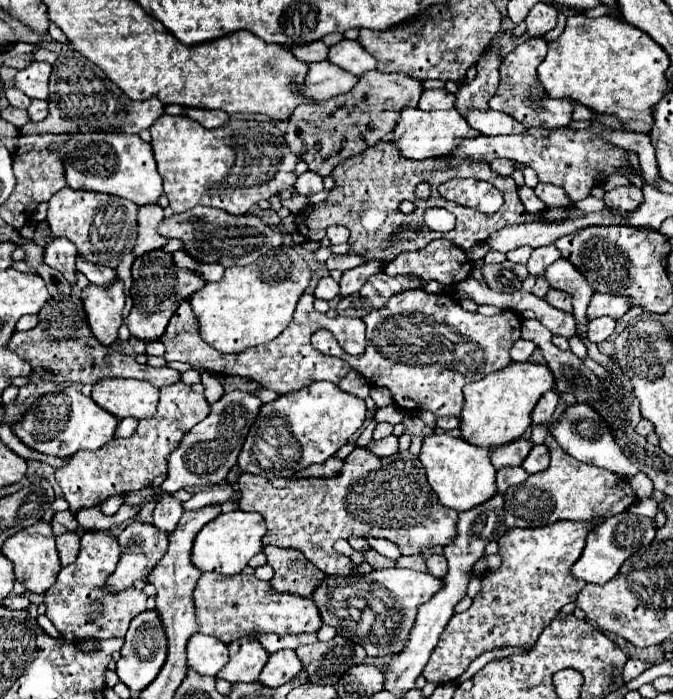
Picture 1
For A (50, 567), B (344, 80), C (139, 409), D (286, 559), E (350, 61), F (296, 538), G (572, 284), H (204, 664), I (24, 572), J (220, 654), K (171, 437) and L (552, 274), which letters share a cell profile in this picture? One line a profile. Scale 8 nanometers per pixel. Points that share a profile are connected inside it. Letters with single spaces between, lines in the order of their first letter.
A I
B
C
D
E
F
G L
H J
K

